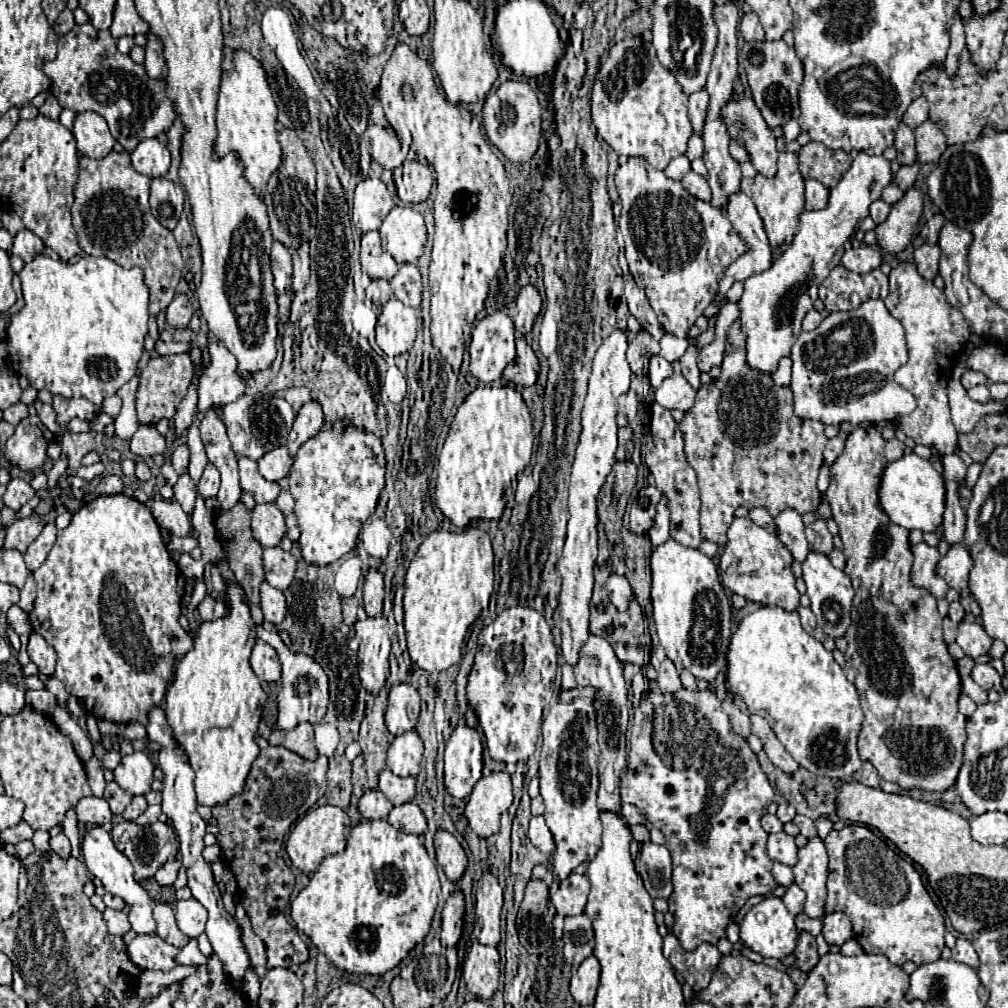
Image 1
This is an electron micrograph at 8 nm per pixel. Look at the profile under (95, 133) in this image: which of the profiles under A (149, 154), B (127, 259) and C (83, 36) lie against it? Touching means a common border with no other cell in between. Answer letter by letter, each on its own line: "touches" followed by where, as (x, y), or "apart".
A: apart
B: touches (94, 157)
C: touches (105, 121)

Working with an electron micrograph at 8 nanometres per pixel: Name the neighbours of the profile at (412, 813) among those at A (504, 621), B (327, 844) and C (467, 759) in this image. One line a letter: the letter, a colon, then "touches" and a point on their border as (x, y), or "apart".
A: apart
B: apart
C: apart

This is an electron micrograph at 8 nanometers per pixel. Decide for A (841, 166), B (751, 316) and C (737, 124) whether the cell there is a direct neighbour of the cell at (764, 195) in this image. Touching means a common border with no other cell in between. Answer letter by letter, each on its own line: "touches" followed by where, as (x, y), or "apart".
A: touches (799, 168)
B: touches (798, 226)
C: touches (776, 171)

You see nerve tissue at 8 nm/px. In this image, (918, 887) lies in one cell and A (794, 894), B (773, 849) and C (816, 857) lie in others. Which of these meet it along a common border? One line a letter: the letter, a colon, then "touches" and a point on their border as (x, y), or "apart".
A: apart
B: apart
C: touches (827, 876)

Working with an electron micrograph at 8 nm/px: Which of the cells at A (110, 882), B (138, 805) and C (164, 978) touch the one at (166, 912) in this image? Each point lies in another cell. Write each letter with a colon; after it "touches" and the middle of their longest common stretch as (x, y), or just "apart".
A: touches (153, 918)
B: apart
C: apart

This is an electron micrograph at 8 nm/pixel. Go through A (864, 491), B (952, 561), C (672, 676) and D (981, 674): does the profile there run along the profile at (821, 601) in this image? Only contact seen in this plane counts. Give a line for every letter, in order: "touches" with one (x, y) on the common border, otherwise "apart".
A: touches (852, 599)
B: apart
C: apart
D: apart

